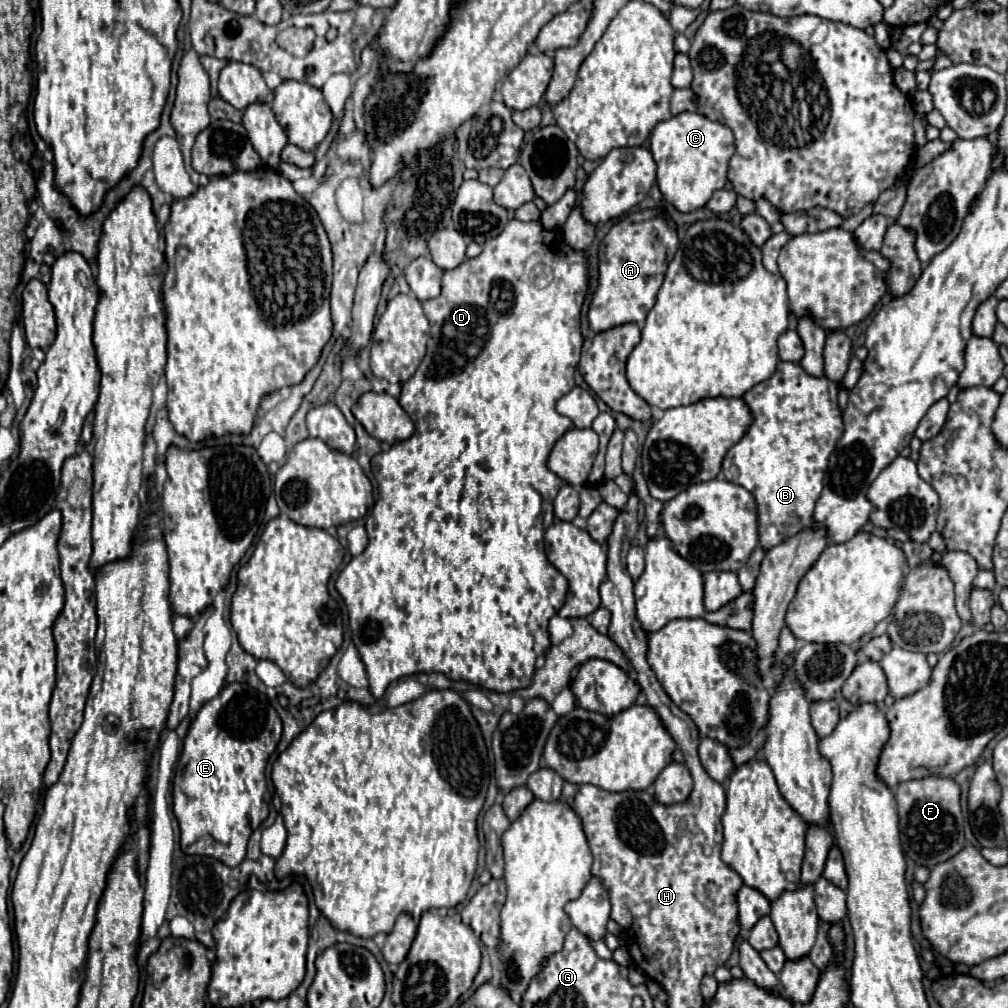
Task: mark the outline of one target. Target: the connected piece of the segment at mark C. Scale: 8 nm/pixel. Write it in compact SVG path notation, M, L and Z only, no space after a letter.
M681 112L659 122L649 138L649 148L657 162L657 184L663 196L679 212L695 212L709 202L715 190L727 182L727 164L735 152L733 132L699 112Z

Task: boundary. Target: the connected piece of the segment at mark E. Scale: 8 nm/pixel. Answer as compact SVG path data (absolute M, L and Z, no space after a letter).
M231 682L201 706L183 742L181 760L173 778L173 812L181 828L181 848L189 854L215 856L229 866L241 864L251 832L261 824L261 804L267 790L265 766L281 738L281 720L265 694L247 682Z

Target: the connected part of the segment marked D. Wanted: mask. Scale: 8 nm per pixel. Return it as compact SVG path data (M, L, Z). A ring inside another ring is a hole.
M509 220L505 230L501 234L497 234L495 238L489 238L485 240L485 246L483 246L483 252L475 258L467 258L463 264L459 264L457 268L453 270L447 270L443 274L443 286L441 286L441 294L437 298L431 298L431 300L425 300L423 302L423 310L425 310L425 316L431 324L431 336L429 336L429 342L427 342L427 354L423 358L423 362L419 364L417 372L401 386L401 396L399 396L399 404L405 408L405 412L413 418L415 422L415 434L403 442L397 442L393 444L387 452L379 452L377 456L371 458L371 468L373 468L373 474L375 474L375 480L379 484L379 494L375 501L372 511L366 519L366 531L369 538L367 548L363 550L363 554L355 556L339 574L337 582L335 582L335 588L339 590L339 594L343 596L345 604L347 604L347 610L349 610L349 626L351 626L351 632L353 632L353 644L357 646L363 662L365 662L365 668L367 668L367 674L369 674L369 690L373 692L375 698L381 698L385 688L393 682L393 680L399 680L401 676L409 676L409 674L415 674L415 672L443 672L445 676L449 676L451 680L467 680L467 682L473 682L475 686L481 686L481 688L487 688L487 690L493 690L493 692L513 692L513 690L519 690L519 688L527 688L529 686L529 680L533 678L533 672L535 672L535 658L539 654L545 652L545 648L549 648L549 634L547 634L547 624L549 624L549 618L555 616L559 612L559 608L563 606L565 602L565 594L567 594L567 580L561 572L557 572L557 568L553 568L553 564L549 564L547 556L545 556L545 548L543 548L543 534L545 534L545 528L549 528L549 524L553 522L553 498L557 496L563 480L553 474L549 468L547 468L547 458L549 458L549 452L553 448L553 444L573 426L573 422L567 418L567 416L561 416L557 414L555 410L555 404L561 396L565 396L573 386L573 374L575 374L575 368L577 368L577 362L579 362L579 356L581 356L581 344L583 344L583 336L581 336L581 306L583 306L583 300L585 300L585 294L589 290L589 262L587 262L587 252L585 250L575 250L571 246L563 246L567 244L565 238L563 238L563 230L561 228L553 228L553 230L547 230L541 226L541 222L521 222L521 220Z

